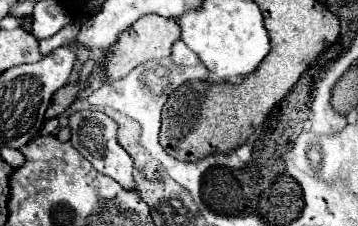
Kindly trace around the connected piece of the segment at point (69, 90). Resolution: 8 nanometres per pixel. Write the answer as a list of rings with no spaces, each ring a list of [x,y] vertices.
[[[75,82],[75,84],[67,84],[65,88],[59,88],[59,90],[55,92],[53,100],[51,100],[51,106],[49,106],[49,110],[47,110],[47,118],[53,118],[53,116],[61,114],[61,112],[75,100],[77,92],[83,90],[85,86],[87,86],[87,82],[85,82],[85,84]]]

